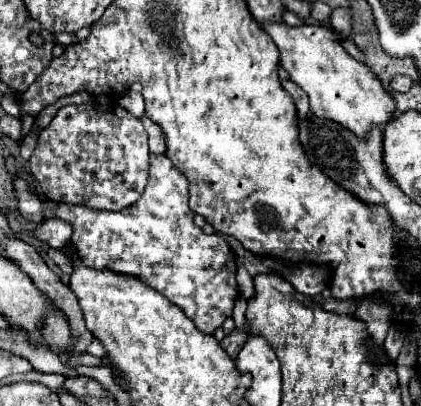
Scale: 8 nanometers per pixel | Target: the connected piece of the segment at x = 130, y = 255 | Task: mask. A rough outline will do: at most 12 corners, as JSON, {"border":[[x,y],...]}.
{"border":[[152,154],[130,210],[60,204],[88,268],[136,276],[214,334],[234,250],[194,226],[188,180]]}

